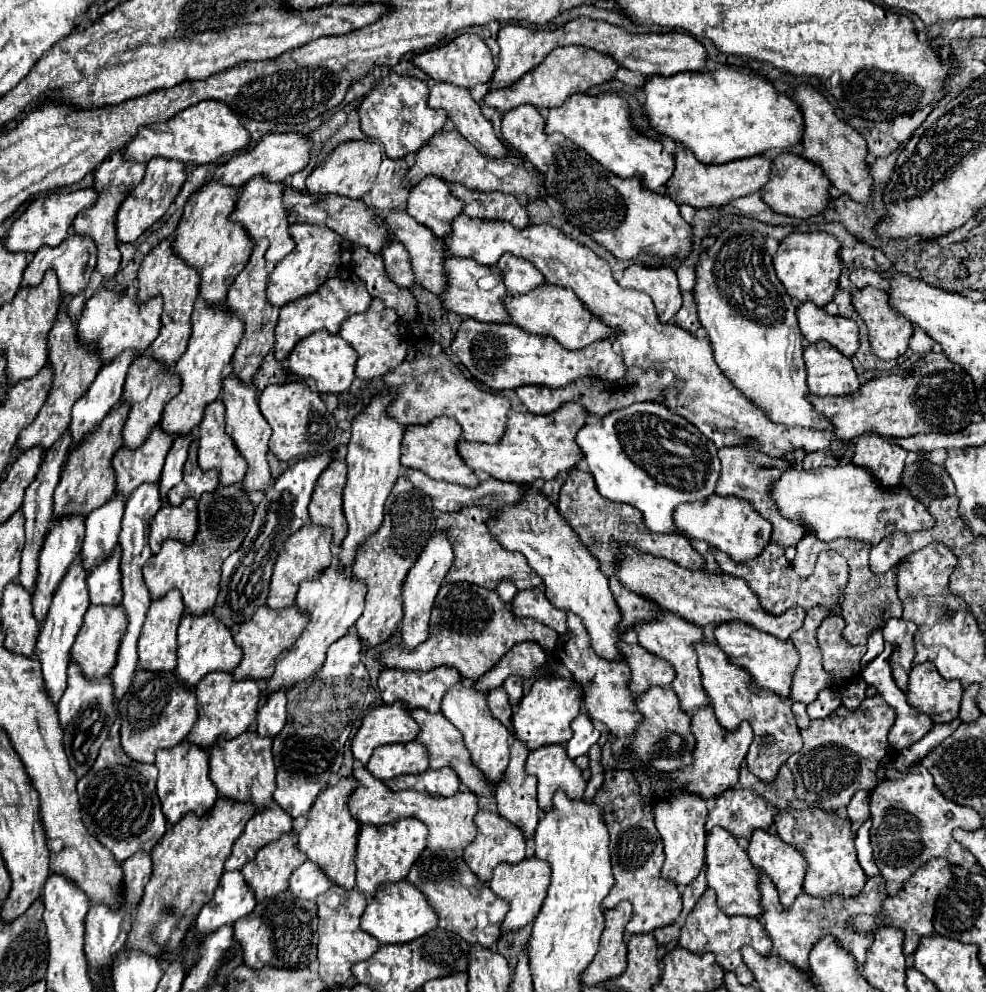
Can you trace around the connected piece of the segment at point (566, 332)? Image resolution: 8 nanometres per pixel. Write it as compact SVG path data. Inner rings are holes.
M542 284L536 290L524 294L524 296L508 296L504 300L506 310L510 314L510 322L520 326L522 330L528 330L532 334L540 336L552 336L568 350L578 350L584 346L594 344L596 340L612 340L616 338L616 330L606 326L602 320L598 320L584 302L568 288L554 286L554 284Z

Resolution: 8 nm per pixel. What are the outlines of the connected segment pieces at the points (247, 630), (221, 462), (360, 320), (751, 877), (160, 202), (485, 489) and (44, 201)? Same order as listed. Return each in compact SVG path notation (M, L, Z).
M260 606L256 610L256 614L244 622L238 630L238 634L234 636L234 640L242 646L244 650L244 658L242 662L236 666L236 670L232 672L232 676L236 680L268 680L274 674L274 666L276 666L276 658L294 642L298 640L298 634L302 634L302 630L308 624L308 614L302 614L302 610L298 610L298 606L290 606L284 610L272 610L270 606Z
M222 400L206 406L204 418L200 422L200 448L198 464L202 470L220 470L220 482L224 486L244 480L246 460L238 454L232 438L224 430L224 404Z
M378 298L372 300L370 308L362 314L354 314L350 316L340 332L338 332L356 352L358 352L358 362L356 362L356 376L360 380L372 380L378 376L384 376L386 372L394 370L396 366L402 364L402 360L406 358L406 350L408 350L408 342L406 336L402 332L402 322L396 314L396 310L390 310L384 306L384 302L378 302Z
M716 826L708 834L706 864L708 864L708 870L706 870L708 886L716 890L718 906L726 914L762 916L762 904L760 904L760 894L758 894L758 868L752 866L752 862L748 858L748 852L738 846L736 838L728 830Z
M154 158L154 160L150 160L148 168L146 168L144 180L140 182L140 186L136 186L128 194L128 198L122 202L122 206L118 210L118 218L116 218L118 240L120 242L134 242L156 220L160 220L166 214L168 206L174 202L174 198L180 192L184 180L186 180L186 172L184 172L184 164L182 162L170 162L168 158Z
M406 470L404 476L412 480L416 488L426 492L432 498L434 508L442 512L458 512L462 506L490 506L490 498L498 498L498 502L518 502L518 490L522 490L522 484L494 478L484 480L476 488L466 488L452 482L432 480L420 470Z
M86 188L86 190L78 190L78 192L68 192L68 194L48 194L44 198L32 200L28 204L26 212L8 230L8 236L4 240L6 250L34 254L40 246L58 246L68 236L68 228L72 226L72 220L76 218L76 214L90 208L96 202L94 192L96 190Z

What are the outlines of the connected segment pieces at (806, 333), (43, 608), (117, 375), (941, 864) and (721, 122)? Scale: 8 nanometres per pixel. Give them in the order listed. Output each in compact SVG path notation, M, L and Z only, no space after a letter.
M804 302L796 310L798 326L802 336L810 342L828 342L838 348L844 356L852 356L858 348L858 326L854 320L844 316L832 316L824 308L814 306L812 302Z
M58 518L58 522L52 524L52 528L50 528L46 540L44 540L44 546L42 546L42 552L40 552L40 578L38 578L38 584L36 584L36 594L32 598L34 616L36 616L38 624L42 624L46 620L46 614L48 614L54 590L58 588L60 580L68 572L72 560L80 554L84 530L86 530L84 518Z
M126 350L122 358L114 358L110 366L102 366L96 380L90 384L86 394L78 398L78 402L72 408L72 448L78 446L78 442L96 428L98 422L118 404L118 398L122 396L122 386L126 380L126 370L130 368L130 362L134 362L134 354Z
M932 858L930 862L926 862L926 866L918 868L912 878L906 882L906 886L902 886L902 890L898 890L896 896L888 896L882 902L882 910L874 916L854 916L852 918L852 926L858 932L870 934L876 926L894 926L900 928L904 932L904 954L910 956L914 954L914 950L918 948L918 942L922 936L930 936L932 934L932 916L934 916L934 904L938 900L940 890L952 880L952 868L946 860L942 858Z
M720 66L714 72L652 76L642 90L646 92L644 110L652 128L690 148L704 164L724 164L770 150L786 150L802 142L804 118L798 104L756 72L744 74L732 66Z

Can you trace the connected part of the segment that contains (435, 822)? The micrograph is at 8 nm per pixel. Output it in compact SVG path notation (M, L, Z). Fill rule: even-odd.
M366 768L354 770L354 776L358 780L358 788L350 796L350 812L352 816L362 822L362 824L390 824L396 822L398 818L418 818L428 826L428 848L430 850L464 850L474 838L476 838L476 824L474 816L478 812L478 798L474 792L464 790L456 792L450 798L444 796L432 796L426 792L412 792L412 790L402 790L402 792L392 792L386 788L382 782L372 780L372 774Z

